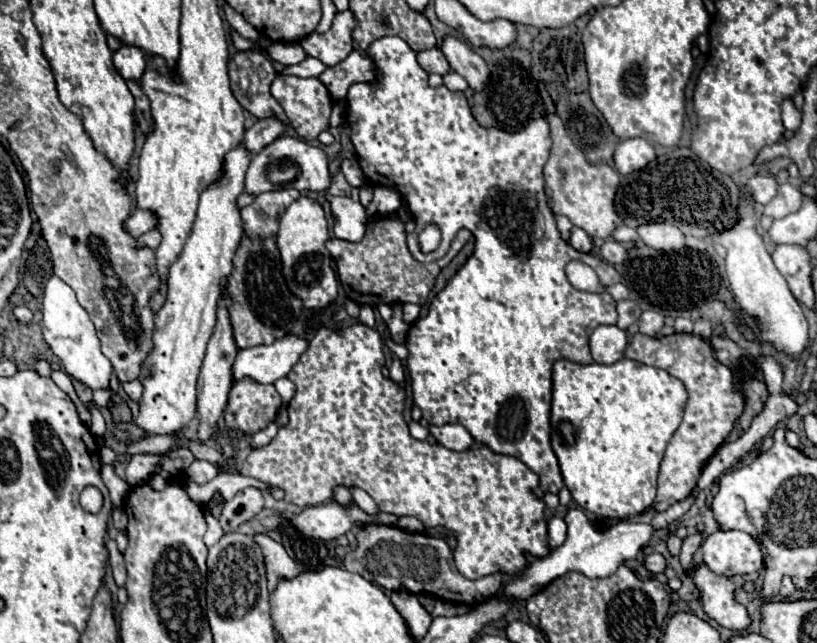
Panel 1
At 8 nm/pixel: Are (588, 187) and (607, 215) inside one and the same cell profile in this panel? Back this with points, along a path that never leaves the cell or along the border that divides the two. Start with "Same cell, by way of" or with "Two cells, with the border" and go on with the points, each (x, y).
Same cell, by way of (607, 214)

